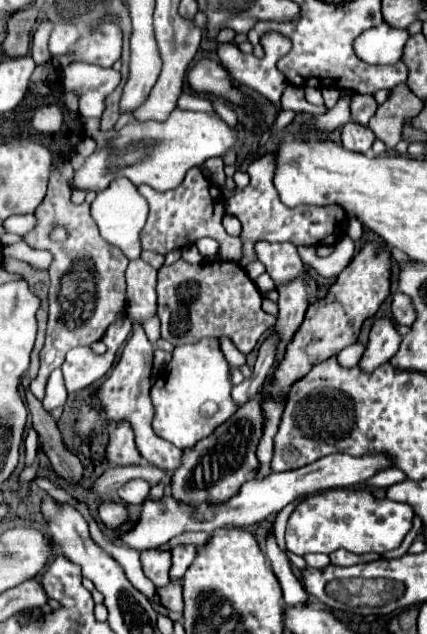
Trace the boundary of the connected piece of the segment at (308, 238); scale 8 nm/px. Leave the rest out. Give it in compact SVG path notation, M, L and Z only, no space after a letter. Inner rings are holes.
M266 153L264 157L252 161L248 165L248 175L250 175L250 183L248 187L244 187L242 191L238 191L234 197L226 199L226 211L234 217L240 219L242 223L242 259L240 265L246 267L248 263L256 261L254 255L254 243L258 243L258 239L268 241L268 243L276 243L276 241L290 241L294 245L334 245L348 227L348 219L342 213L340 207L330 205L330 207L314 207L314 205L298 205L294 209L282 205L282 201L278 199L278 193L274 189L272 183L272 175L274 175L274 155ZM326 235L328 235L328 243L326 243Z

